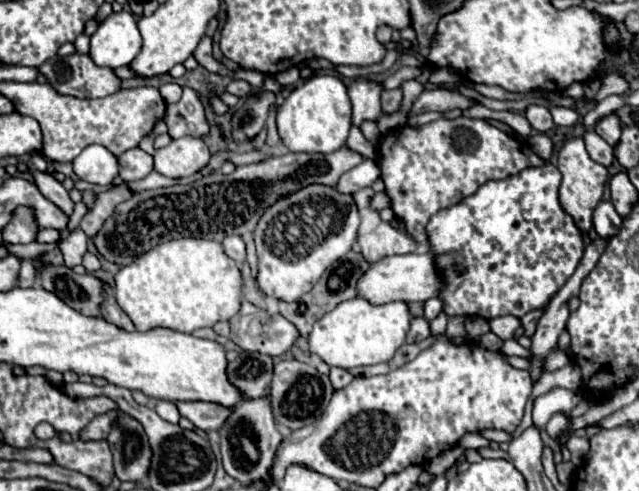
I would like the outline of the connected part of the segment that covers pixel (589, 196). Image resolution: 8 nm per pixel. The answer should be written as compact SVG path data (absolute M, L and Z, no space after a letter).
M569 138L561 150L559 150L559 162L557 162L557 168L559 172L563 174L561 178L561 186L559 186L559 200L561 200L561 206L563 210L573 216L575 224L579 226L581 232L587 232L593 222L593 210L595 206L599 204L601 196L603 196L603 190L605 190L605 182L607 182L607 168L593 162L585 150L585 144L583 144L583 138Z

